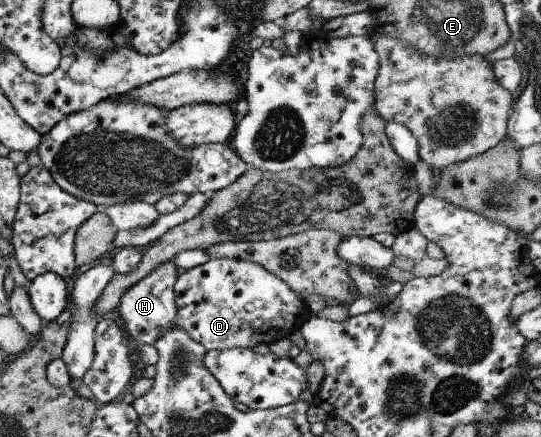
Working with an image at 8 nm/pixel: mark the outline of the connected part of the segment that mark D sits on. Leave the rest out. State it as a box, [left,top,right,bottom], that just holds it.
[175,258,304,352]

